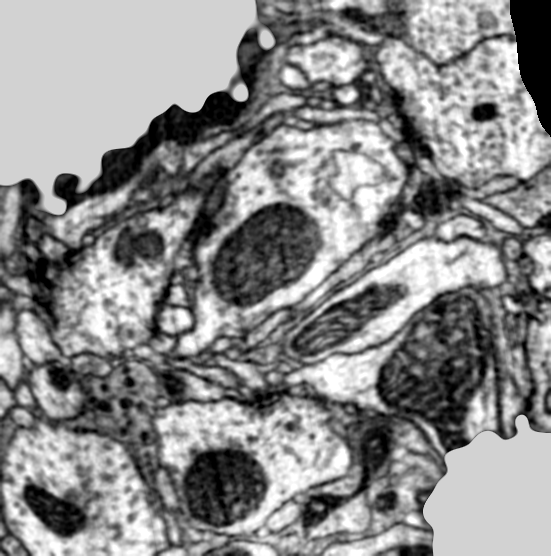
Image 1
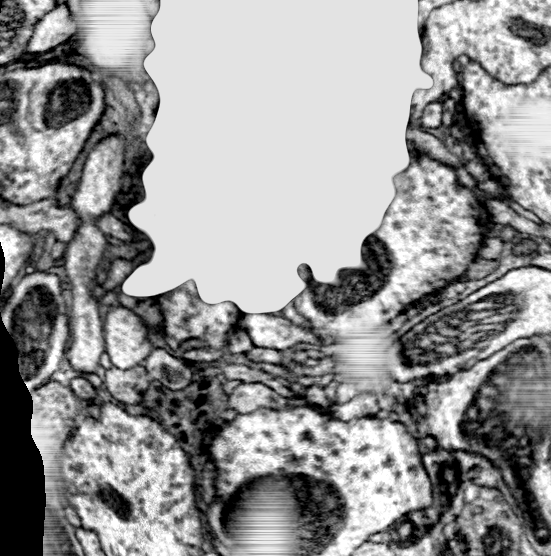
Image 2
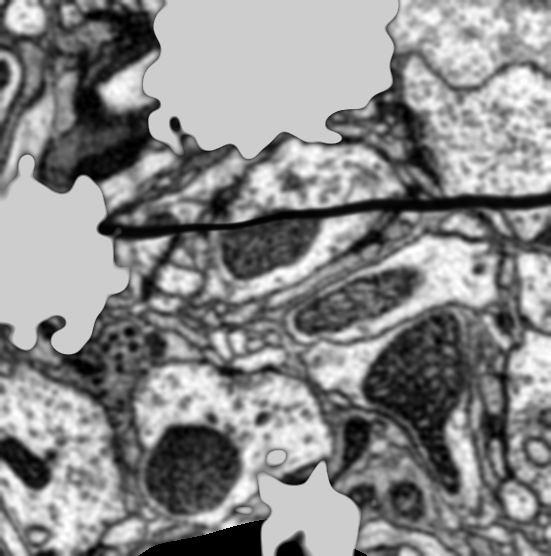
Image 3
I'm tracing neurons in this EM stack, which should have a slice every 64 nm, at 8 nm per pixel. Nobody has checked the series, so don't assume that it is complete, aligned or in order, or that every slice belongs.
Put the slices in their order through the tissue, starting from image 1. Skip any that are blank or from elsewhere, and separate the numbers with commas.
1, 3, 2

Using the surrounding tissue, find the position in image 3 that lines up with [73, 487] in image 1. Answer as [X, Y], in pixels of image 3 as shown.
[48, 445]

